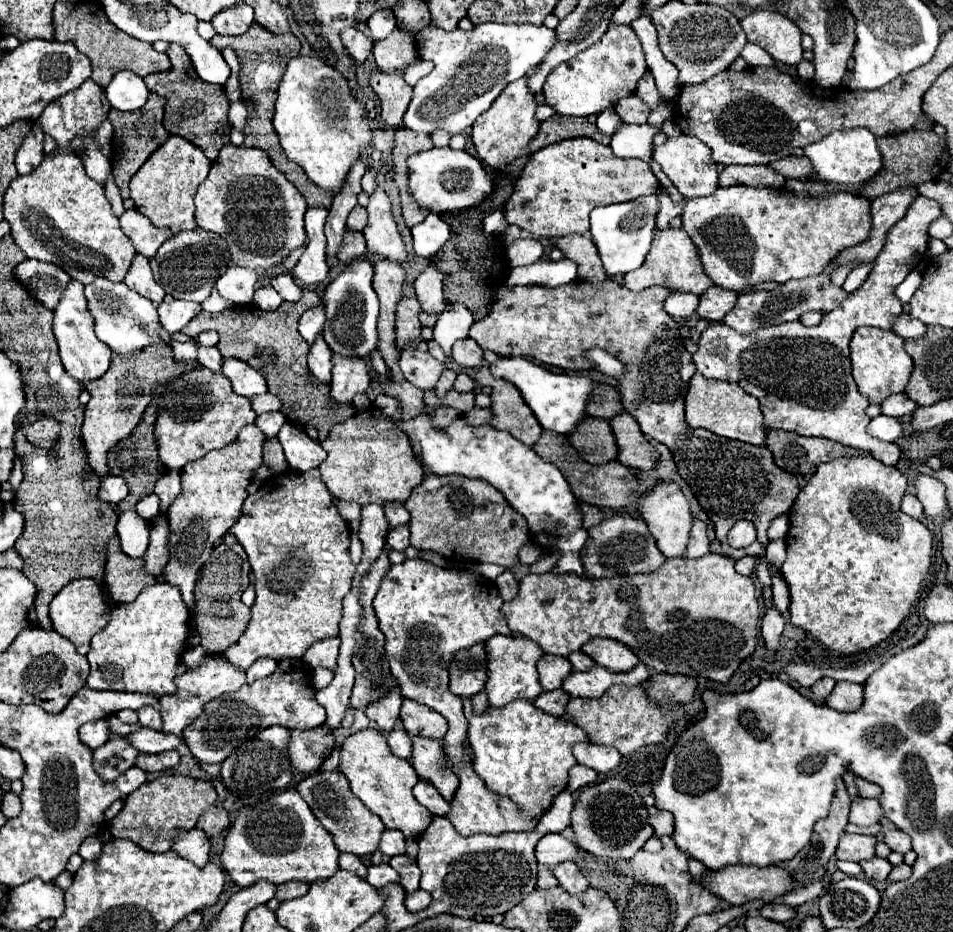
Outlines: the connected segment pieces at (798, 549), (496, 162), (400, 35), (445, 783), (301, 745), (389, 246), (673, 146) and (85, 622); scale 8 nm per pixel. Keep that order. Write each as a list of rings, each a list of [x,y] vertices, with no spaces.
[[[854,456],[854,458],[838,458],[832,462],[824,462],[816,468],[814,476],[810,478],[810,482],[800,490],[794,506],[788,512],[788,520],[790,520],[790,528],[786,532],[786,560],[780,566],[780,574],[784,578],[784,582],[788,584],[790,590],[790,622],[806,632],[810,632],[814,638],[818,638],[822,644],[826,644],[830,650],[838,652],[838,654],[854,654],[866,651],[878,645],[882,640],[886,640],[898,626],[900,622],[910,614],[912,606],[916,604],[916,598],[920,596],[922,588],[924,588],[924,576],[930,570],[930,558],[932,558],[932,532],[920,522],[914,520],[910,516],[906,516],[900,510],[900,500],[906,494],[908,488],[908,480],[906,476],[894,468],[894,466],[886,466],[882,462],[878,462],[876,458],[868,458],[868,456]]]
[[[522,76],[522,80],[508,84],[502,90],[502,96],[498,96],[490,110],[478,116],[478,120],[472,126],[472,142],[478,158],[492,170],[502,170],[508,172],[512,178],[518,178],[530,158],[528,144],[538,134],[540,128],[540,122],[534,116],[536,106],[538,106],[536,98],[528,88],[528,76]]]
[[[392,30],[392,34],[374,44],[374,58],[382,72],[398,72],[402,74],[410,64],[418,60],[418,50],[414,44],[414,36],[406,30]]]
[[[412,736],[412,744],[412,766],[422,778],[428,778],[438,788],[438,792],[450,802],[458,788],[458,776],[454,776],[454,772],[440,762],[440,756],[444,756],[442,744],[438,740],[422,736]]]
[[[318,726],[314,730],[292,730],[290,760],[302,774],[312,774],[320,768],[334,746],[330,730]]]
[[[376,186],[376,192],[370,196],[368,204],[368,226],[364,228],[364,238],[368,244],[370,258],[386,258],[404,264],[408,260],[408,252],[404,240],[396,228],[392,206],[386,192]]]
[[[678,136],[666,140],[666,144],[658,146],[654,150],[654,160],[660,164],[662,172],[672,180],[672,184],[686,196],[686,198],[698,198],[698,196],[710,196],[714,190],[718,190],[718,170],[716,162],[712,160],[710,148],[700,142],[694,136]]]
[[[94,578],[72,580],[50,602],[50,618],[52,618],[54,630],[64,638],[68,638],[80,654],[88,654],[92,636],[108,624],[110,612],[112,612],[112,604],[104,592],[104,586],[98,584]]]

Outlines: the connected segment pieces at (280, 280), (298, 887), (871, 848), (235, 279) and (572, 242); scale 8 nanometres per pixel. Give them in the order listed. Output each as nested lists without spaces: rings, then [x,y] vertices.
[[[280,274],[268,282],[284,300],[298,302],[302,298],[302,286],[292,278],[292,274]]]
[[[292,880],[290,884],[282,884],[282,886],[278,886],[278,890],[276,890],[276,898],[278,898],[280,902],[284,902],[284,900],[298,898],[298,896],[302,896],[302,894],[306,894],[306,892],[308,892],[306,882]]]
[[[844,834],[840,838],[836,858],[838,860],[852,860],[852,862],[862,862],[874,858],[876,852],[876,838],[874,836],[864,836],[864,834]]]
[[[230,266],[216,282],[216,288],[220,296],[232,304],[250,304],[252,296],[258,288],[258,274],[240,268],[240,266]]]
[[[568,234],[568,236],[562,236],[556,240],[556,248],[560,248],[560,252],[566,258],[570,258],[578,264],[580,280],[586,280],[592,284],[608,280],[592,240],[580,236],[580,234]]]

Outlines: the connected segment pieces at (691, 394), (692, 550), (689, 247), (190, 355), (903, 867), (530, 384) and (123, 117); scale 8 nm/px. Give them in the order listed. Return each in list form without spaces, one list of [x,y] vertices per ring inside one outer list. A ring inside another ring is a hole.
[[[696,372],[688,382],[684,410],[686,410],[686,422],[690,428],[708,428],[718,436],[748,442],[754,446],[766,444],[766,430],[762,424],[762,412],[758,408],[758,400],[746,394],[738,384],[714,382],[704,378],[700,372]]]
[[[694,518],[694,526],[690,532],[690,542],[686,550],[686,558],[702,558],[710,552],[710,540],[706,536],[706,524],[698,518]]]
[[[672,228],[654,230],[652,248],[650,248],[644,264],[624,276],[624,286],[632,292],[642,292],[644,288],[650,288],[650,286],[664,286],[674,292],[686,292],[700,296],[713,285],[713,281],[702,268],[696,246],[692,244],[690,236],[682,228],[680,230],[672,230]]]
[[[188,340],[184,344],[180,342],[170,342],[172,350],[174,350],[174,358],[176,362],[194,362],[196,360],[196,342]]]
[[[898,864],[898,866],[894,866],[892,868],[892,872],[890,872],[890,876],[888,876],[888,882],[898,882],[898,880],[906,880],[908,876],[912,874],[912,868],[908,866],[908,864]]]
[[[500,358],[500,362],[490,366],[490,370],[494,376],[510,380],[522,392],[524,401],[534,412],[540,426],[556,434],[570,434],[576,430],[578,422],[586,416],[588,398],[600,382],[600,378],[586,374],[554,374],[524,358]]]
[[[154,92],[150,94],[148,102],[138,112],[118,112],[114,108],[108,112],[108,120],[114,126],[114,138],[110,142],[112,144],[112,174],[124,198],[130,198],[130,188],[128,188],[130,178],[140,170],[140,166],[150,158],[150,154],[156,148],[160,148],[170,136],[166,128],[162,126],[162,116],[164,116],[164,98]]]

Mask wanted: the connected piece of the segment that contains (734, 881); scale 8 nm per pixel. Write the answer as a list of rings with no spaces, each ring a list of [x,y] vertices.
[[[736,864],[736,866],[730,866],[730,868],[722,868],[718,872],[706,872],[700,886],[704,890],[708,890],[710,894],[718,896],[720,900],[728,902],[730,906],[740,906],[740,904],[756,900],[756,898],[762,898],[766,902],[778,900],[794,888],[794,882],[792,882],[792,876],[780,866],[774,866],[774,868],[746,868],[742,864]]]

